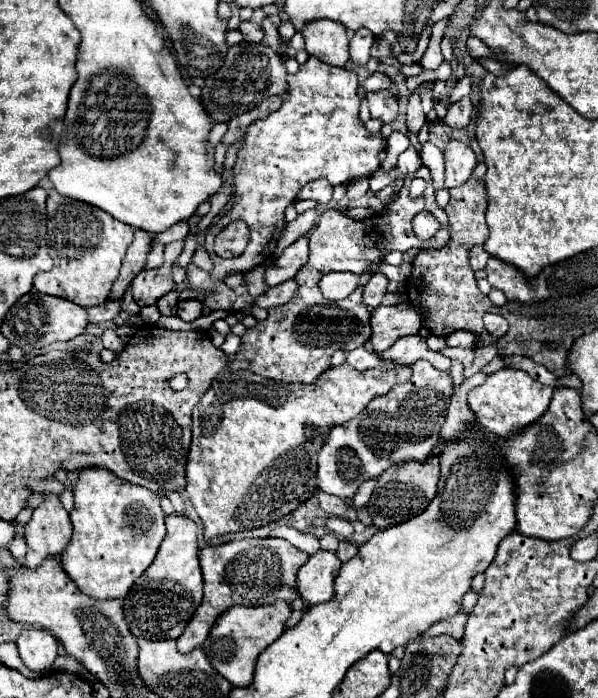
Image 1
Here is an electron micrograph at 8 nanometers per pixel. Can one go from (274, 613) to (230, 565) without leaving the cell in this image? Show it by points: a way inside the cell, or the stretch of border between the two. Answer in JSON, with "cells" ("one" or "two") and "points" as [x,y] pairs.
{"cells":"two","points":[[202,647],[213,624],[219,616],[223,615],[225,610],[238,605],[257,607],[274,604],[278,601],[290,603]]}

